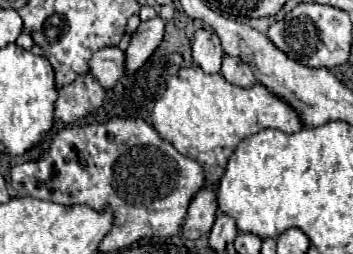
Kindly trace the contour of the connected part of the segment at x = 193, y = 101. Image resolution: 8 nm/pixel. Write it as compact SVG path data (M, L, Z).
M200 67L180 69L168 83L164 95L156 101L152 111L154 129L164 141L174 145L174 149L194 161L204 169L204 179L208 185L218 185L228 159L240 145L240 141L272 127L284 133L300 131L302 119L284 99L268 91L262 83L254 83L250 89L236 87L228 83L220 73L204 75Z

